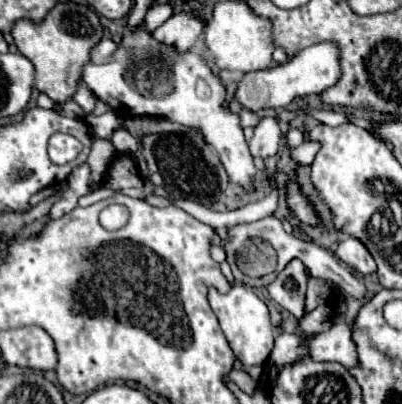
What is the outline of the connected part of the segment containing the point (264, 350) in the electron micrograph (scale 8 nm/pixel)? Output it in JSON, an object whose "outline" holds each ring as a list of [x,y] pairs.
{"outline":[[[237,284],[227,294],[219,294],[215,288],[211,288],[209,290],[209,304],[211,304],[213,312],[217,314],[221,330],[227,336],[227,342],[231,342],[231,348],[233,348],[237,360],[241,360],[245,366],[265,364],[271,356],[273,342],[275,342],[273,322],[271,322],[269,308],[265,306],[265,302],[261,302],[259,296],[251,288]]]}

